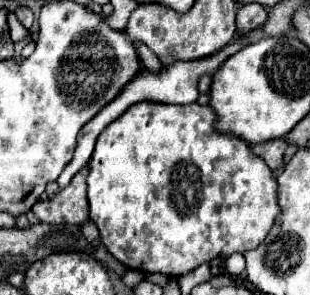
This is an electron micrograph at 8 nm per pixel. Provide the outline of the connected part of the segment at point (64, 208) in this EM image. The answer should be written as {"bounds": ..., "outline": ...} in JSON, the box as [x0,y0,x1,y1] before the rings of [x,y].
{"bounds":[31,166,89,224],"outline":[[[83,166],[77,176],[69,182],[67,188],[57,192],[49,200],[39,200],[31,210],[33,214],[47,224],[83,224],[89,220],[89,202],[87,202],[87,174],[89,166]]]}

